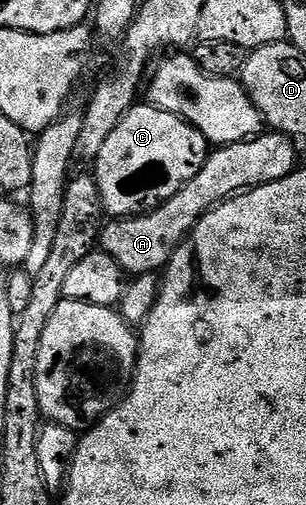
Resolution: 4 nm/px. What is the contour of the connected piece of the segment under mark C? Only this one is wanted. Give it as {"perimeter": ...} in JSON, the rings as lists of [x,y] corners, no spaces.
{"perimeter":[[[138,102],[114,126],[114,134],[106,138],[94,161],[94,175],[104,211],[109,217],[145,216],[162,206],[206,162],[210,151],[208,139],[190,122],[178,118],[147,102]]]}

